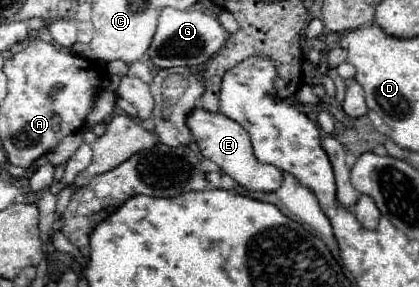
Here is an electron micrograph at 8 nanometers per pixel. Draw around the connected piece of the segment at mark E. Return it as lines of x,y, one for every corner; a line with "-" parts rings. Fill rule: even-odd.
196,107
188,115
188,129
192,129
192,135
196,137
196,143
202,155
214,161
222,169
222,173
230,175
238,185
250,191
276,191
280,187
282,171
276,169
274,165
264,165
264,163
260,165
260,161
254,157
248,131
236,121
228,119
222,113
210,113
206,109

